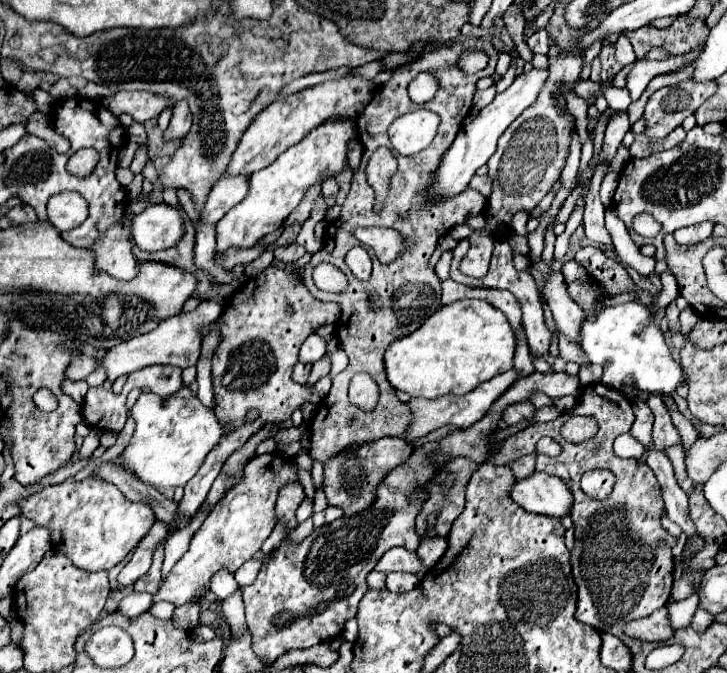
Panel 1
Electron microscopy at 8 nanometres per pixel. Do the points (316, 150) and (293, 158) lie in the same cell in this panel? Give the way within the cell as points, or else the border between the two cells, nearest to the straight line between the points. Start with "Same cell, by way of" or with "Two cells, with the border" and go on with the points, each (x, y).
Same cell, by way of (304, 156)

